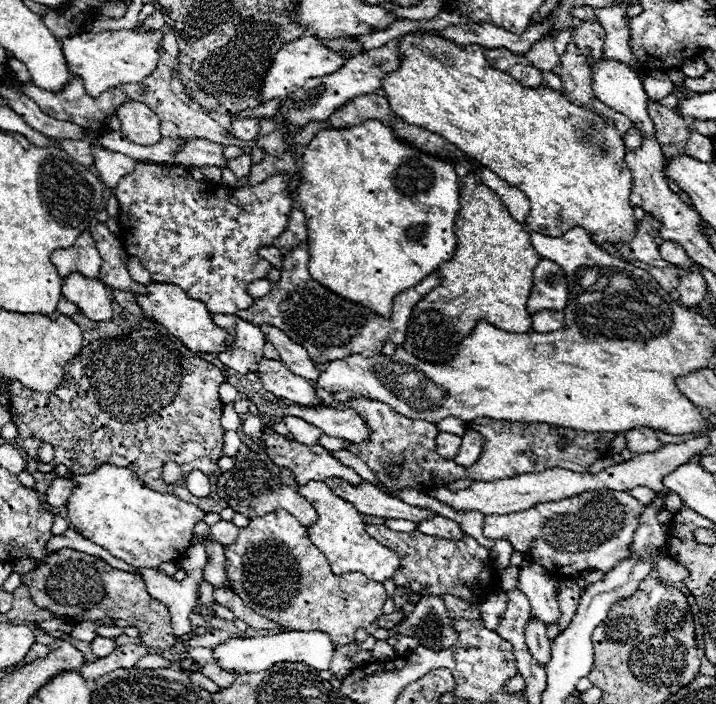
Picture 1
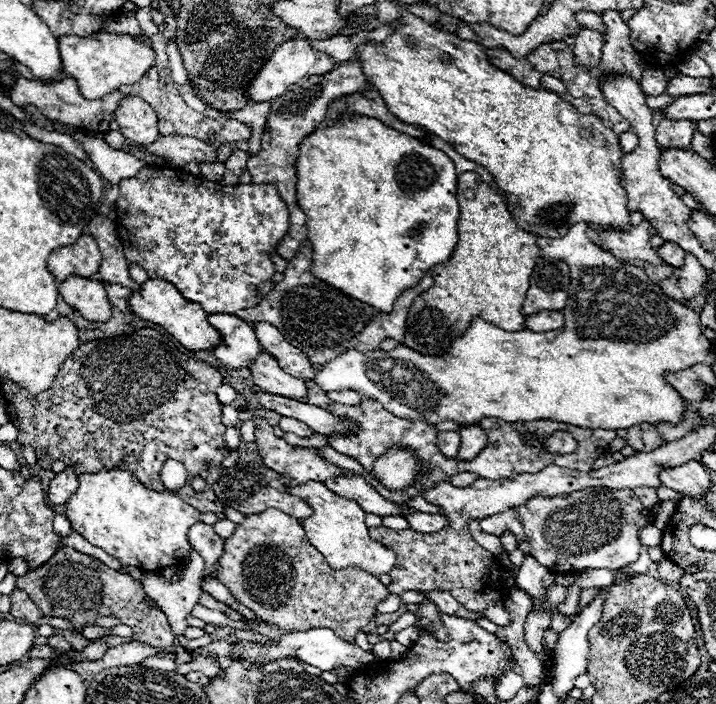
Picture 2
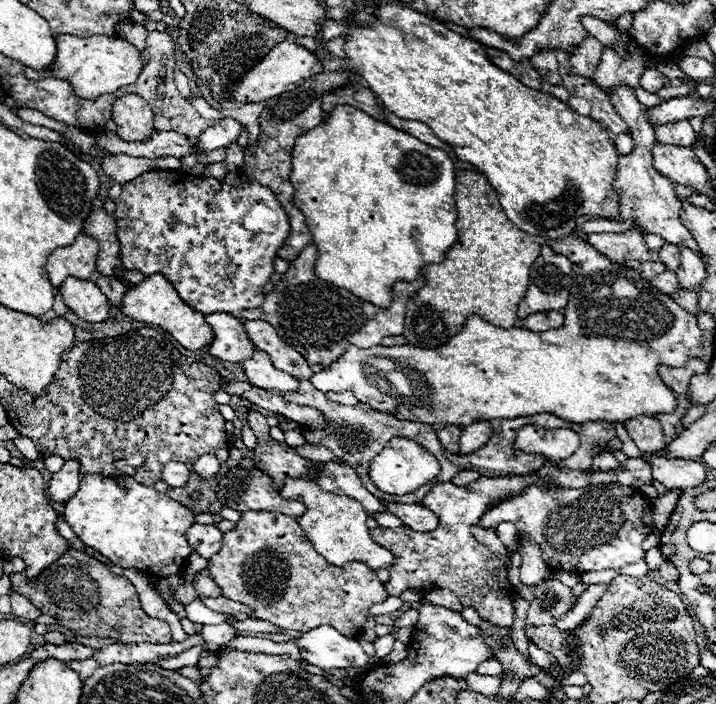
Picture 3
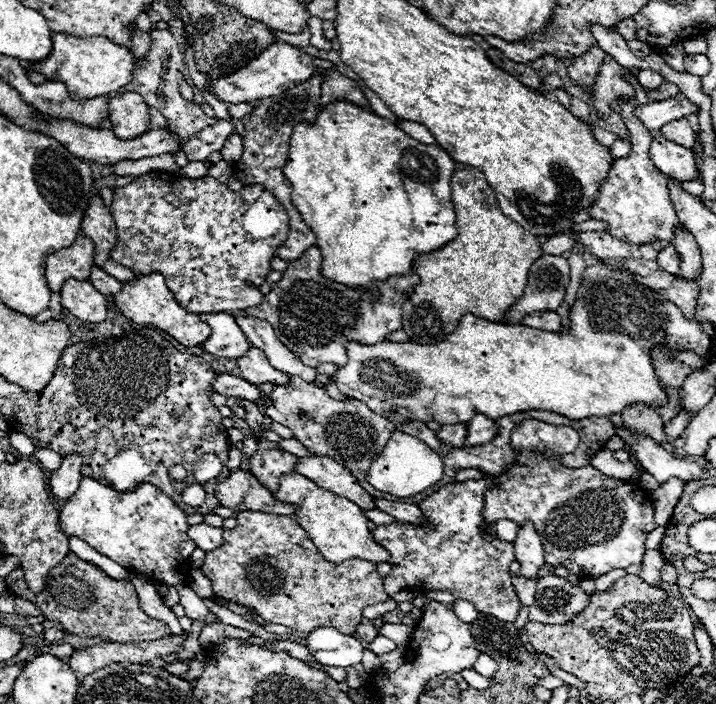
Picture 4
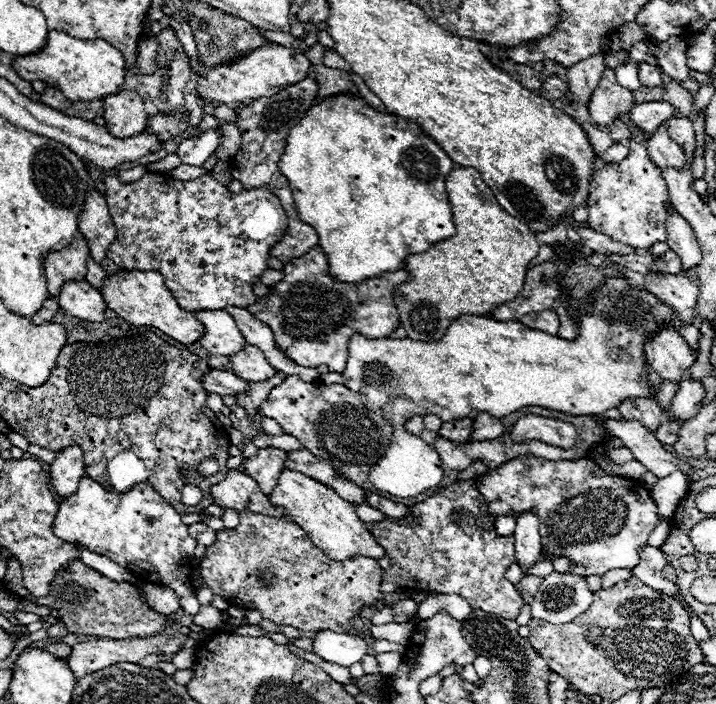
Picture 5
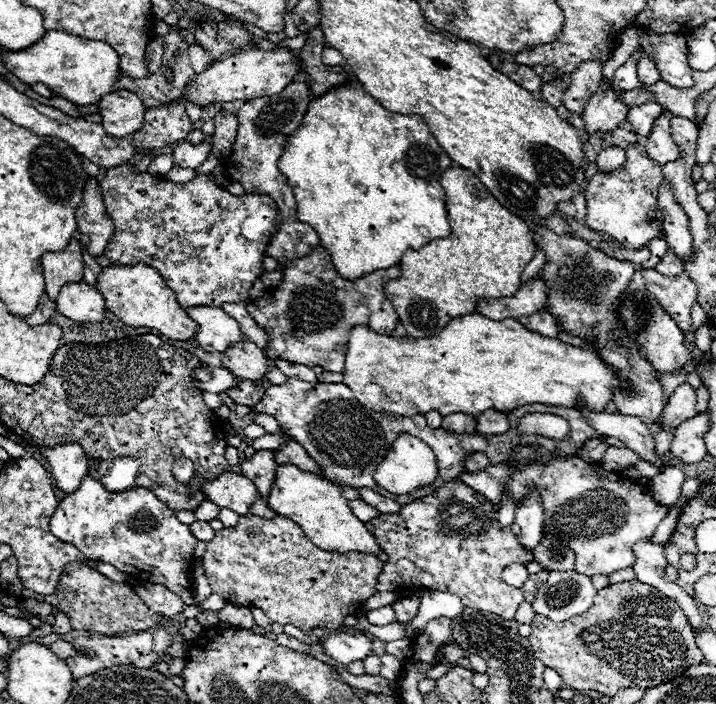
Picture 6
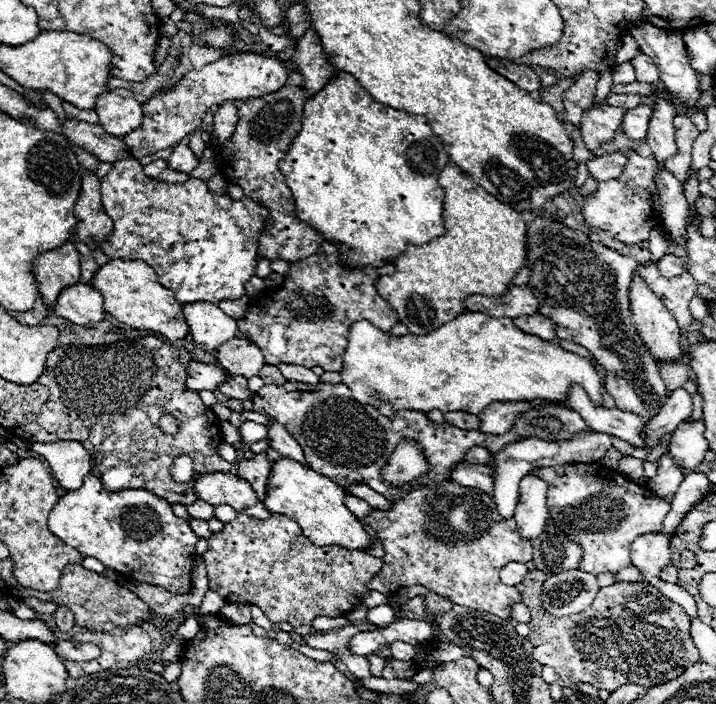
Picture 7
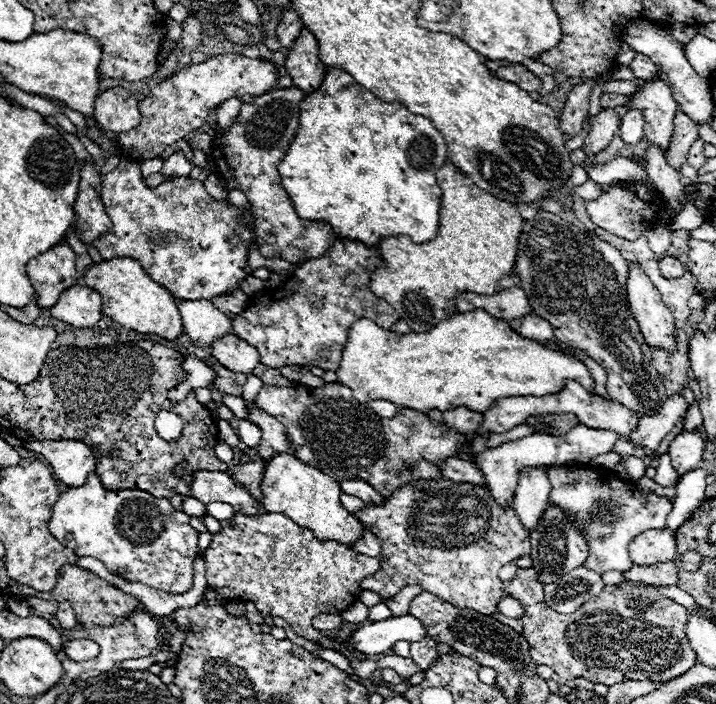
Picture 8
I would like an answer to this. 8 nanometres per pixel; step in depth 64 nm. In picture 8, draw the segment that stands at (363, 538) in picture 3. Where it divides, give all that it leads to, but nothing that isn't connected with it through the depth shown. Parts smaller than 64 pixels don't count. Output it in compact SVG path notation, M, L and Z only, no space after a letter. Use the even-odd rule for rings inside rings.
M280 452L266 462L260 488L264 494L262 506L266 512L280 512L288 516L302 528L312 530L318 540L334 540L338 544L352 546L356 540L362 538L364 526L340 502L340 484L328 474L300 462L290 454Z

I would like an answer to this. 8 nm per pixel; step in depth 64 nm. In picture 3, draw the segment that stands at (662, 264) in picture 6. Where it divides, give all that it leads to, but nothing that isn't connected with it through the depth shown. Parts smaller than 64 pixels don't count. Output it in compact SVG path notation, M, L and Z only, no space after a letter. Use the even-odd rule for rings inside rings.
M664 244L664 246L658 250L658 256L660 256L660 262L662 262L668 270L676 272L676 270L680 268L680 248L678 248L678 246L674 246L674 244Z

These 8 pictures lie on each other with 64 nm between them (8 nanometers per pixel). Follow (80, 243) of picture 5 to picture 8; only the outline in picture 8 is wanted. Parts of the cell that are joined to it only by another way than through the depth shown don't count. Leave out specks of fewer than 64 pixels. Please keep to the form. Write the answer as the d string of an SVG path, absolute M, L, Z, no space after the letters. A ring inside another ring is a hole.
M58 244L32 258L26 264L26 272L36 290L40 308L52 308L58 302L58 296L78 280L76 254L68 244Z

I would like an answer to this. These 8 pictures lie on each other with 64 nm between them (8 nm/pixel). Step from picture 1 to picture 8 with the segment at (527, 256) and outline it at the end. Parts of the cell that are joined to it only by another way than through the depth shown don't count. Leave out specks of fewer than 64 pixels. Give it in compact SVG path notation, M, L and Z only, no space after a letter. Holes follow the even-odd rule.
M446 162L436 172L438 184L442 186L442 206L440 206L440 230L438 236L424 244L414 244L406 236L386 238L380 242L380 254L386 260L386 266L378 268L372 274L370 288L380 296L382 300L388 300L392 308L400 314L400 318L410 326L412 332L426 332L440 324L442 320L448 320L456 314L454 298L458 292L476 292L476 294L496 294L498 282L508 276L516 264L516 252L518 252L518 238L522 232L522 216L510 202L504 202L482 188L478 188L460 168Z

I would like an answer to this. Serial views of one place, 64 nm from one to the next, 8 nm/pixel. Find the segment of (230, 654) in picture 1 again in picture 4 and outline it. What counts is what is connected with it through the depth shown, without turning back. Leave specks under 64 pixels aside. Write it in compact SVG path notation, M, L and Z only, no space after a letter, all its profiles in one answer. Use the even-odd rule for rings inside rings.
M332 626L316 628L306 636L306 648L322 666L348 668L362 662L364 646L358 638L340 634Z

